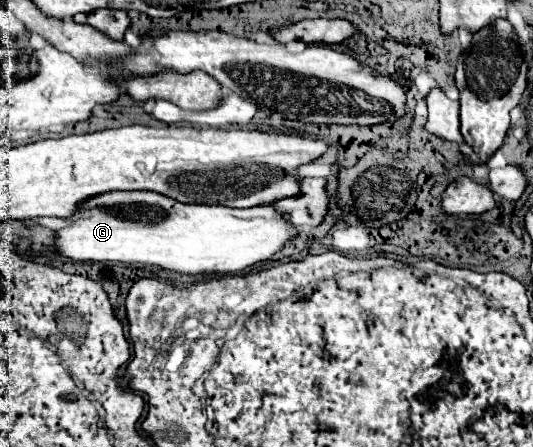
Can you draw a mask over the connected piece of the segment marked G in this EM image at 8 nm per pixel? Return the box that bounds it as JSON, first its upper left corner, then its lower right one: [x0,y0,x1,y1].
[55,192,299,274]

